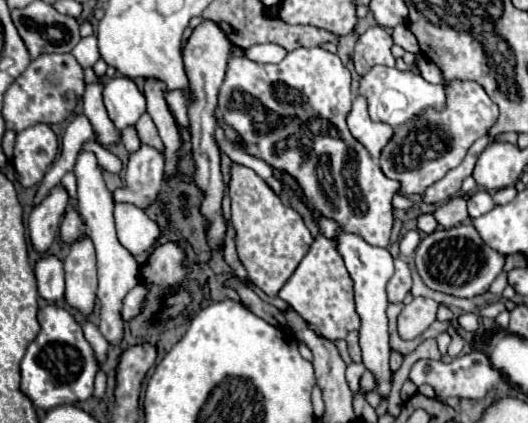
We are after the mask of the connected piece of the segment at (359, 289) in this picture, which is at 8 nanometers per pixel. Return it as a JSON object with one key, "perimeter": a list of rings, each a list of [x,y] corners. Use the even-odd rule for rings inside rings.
{"perimeter":[[[319,215],[315,219],[315,225],[319,229],[319,235],[335,241],[337,251],[353,279],[353,289],[355,289],[355,305],[357,305],[357,313],[361,317],[361,327],[359,327],[359,345],[363,351],[363,363],[369,371],[375,373],[377,377],[377,391],[381,395],[389,395],[391,391],[391,371],[389,371],[389,355],[391,355],[391,347],[389,347],[389,331],[387,331],[387,283],[393,275],[393,257],[387,249],[381,247],[373,247],[369,245],[363,237],[355,235],[355,233],[347,233],[339,223],[335,223],[331,217]]]}

